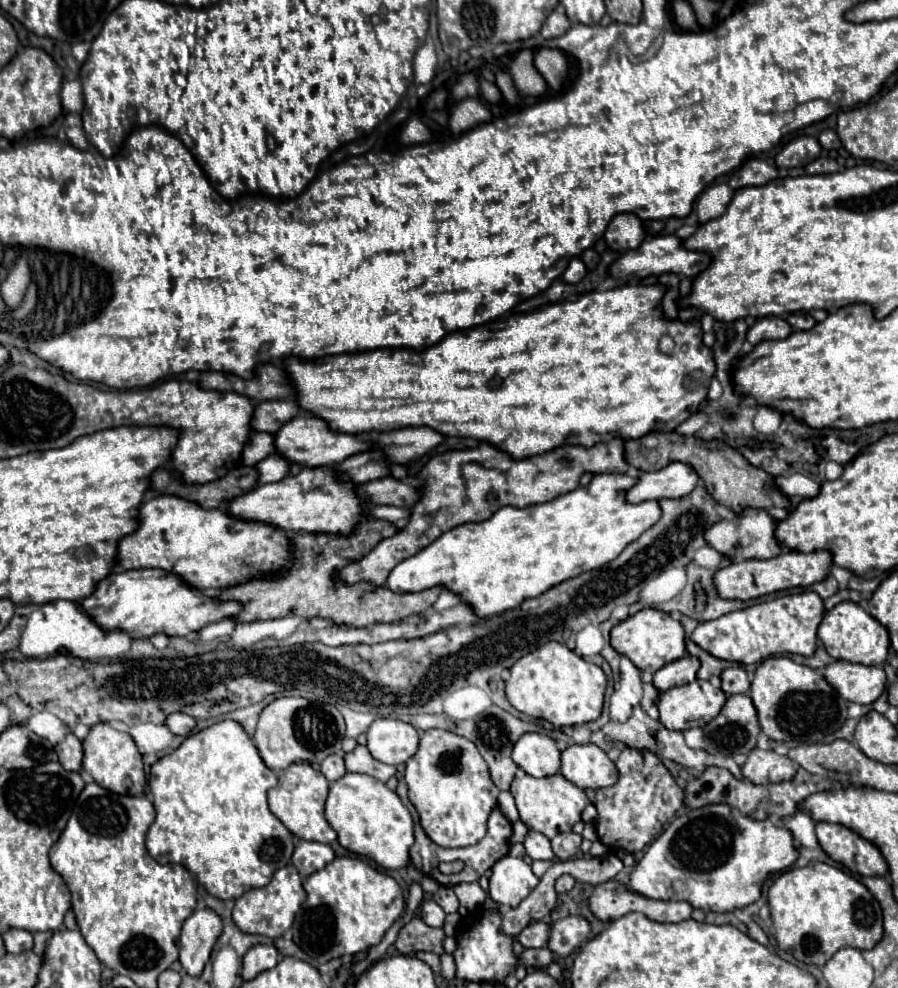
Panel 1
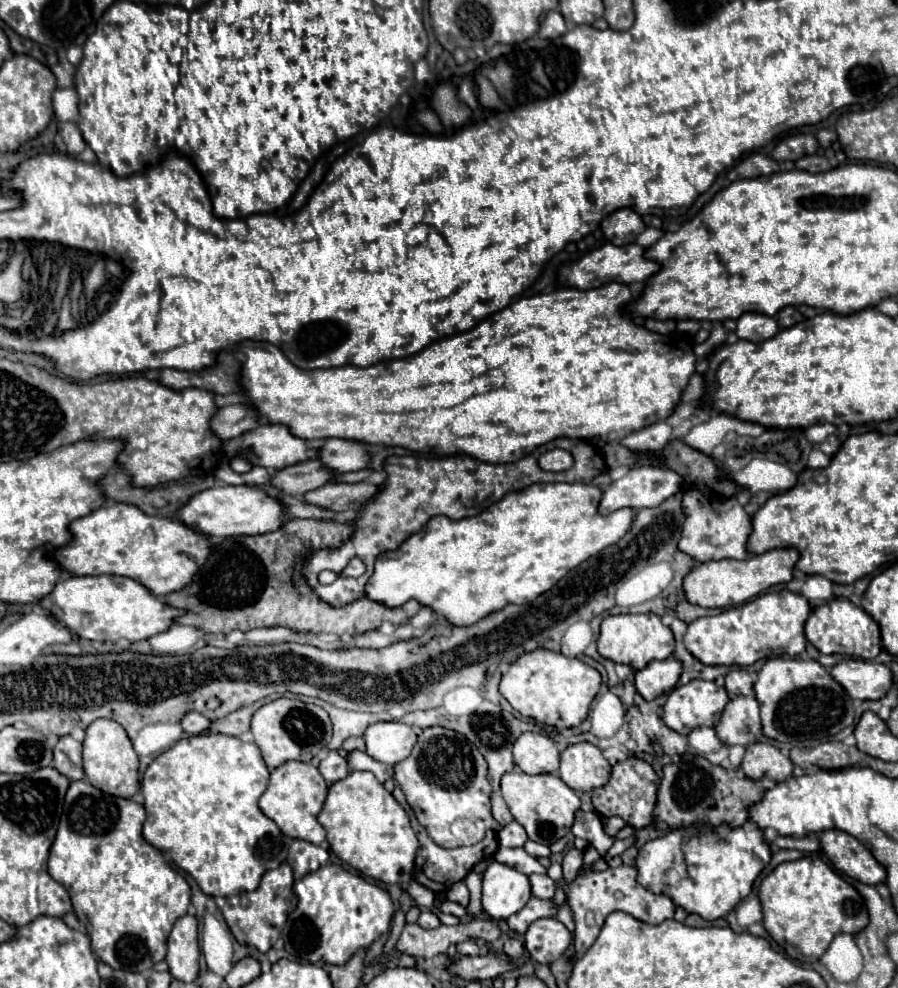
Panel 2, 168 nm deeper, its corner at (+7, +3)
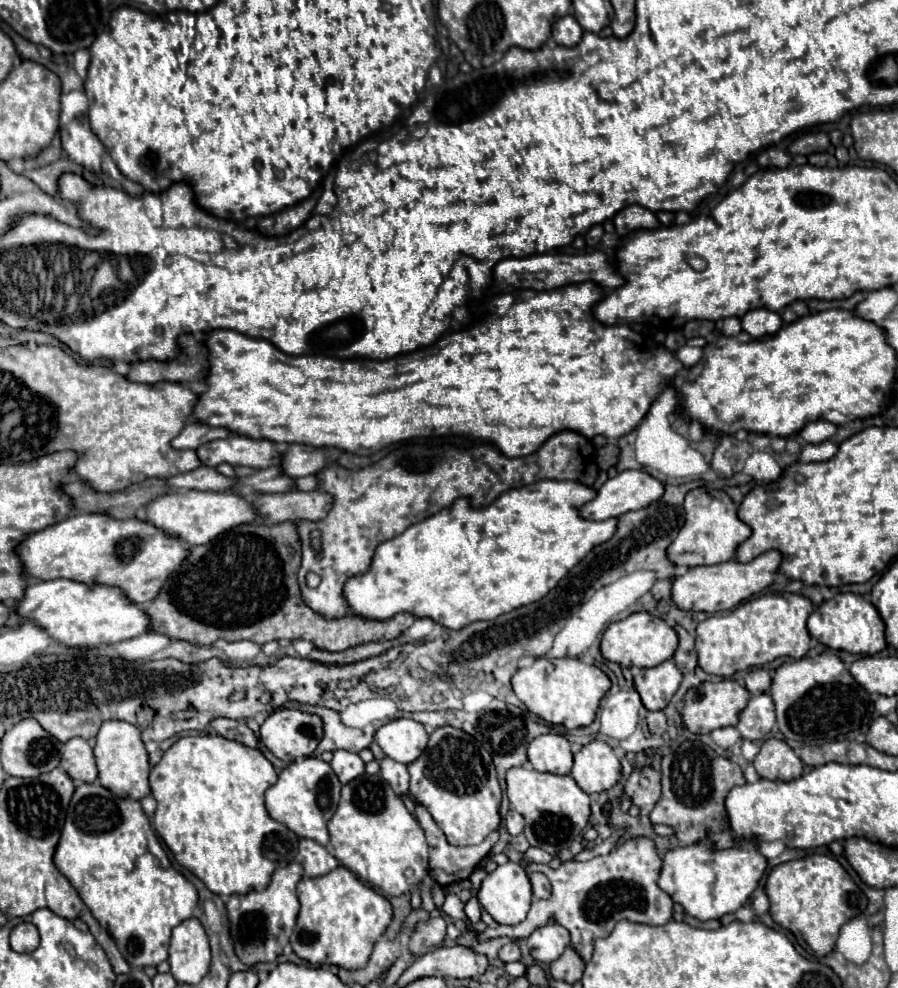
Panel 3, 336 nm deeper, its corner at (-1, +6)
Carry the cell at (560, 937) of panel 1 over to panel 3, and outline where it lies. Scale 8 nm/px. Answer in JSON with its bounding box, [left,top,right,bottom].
[530,924,570,962]

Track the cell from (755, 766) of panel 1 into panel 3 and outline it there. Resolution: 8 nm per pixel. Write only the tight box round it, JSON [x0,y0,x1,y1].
[754,738,804,782]

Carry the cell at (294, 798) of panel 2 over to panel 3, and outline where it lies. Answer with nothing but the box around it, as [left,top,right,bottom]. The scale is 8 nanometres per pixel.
[266,758,340,844]

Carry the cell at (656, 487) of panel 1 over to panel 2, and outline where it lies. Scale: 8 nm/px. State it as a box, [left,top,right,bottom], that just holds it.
[600,465,682,515]

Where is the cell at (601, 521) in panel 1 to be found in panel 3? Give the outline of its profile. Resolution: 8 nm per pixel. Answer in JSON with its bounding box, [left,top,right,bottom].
[344,480,616,630]

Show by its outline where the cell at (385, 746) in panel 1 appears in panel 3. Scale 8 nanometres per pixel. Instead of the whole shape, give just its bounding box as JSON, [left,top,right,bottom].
[376,718,428,764]

